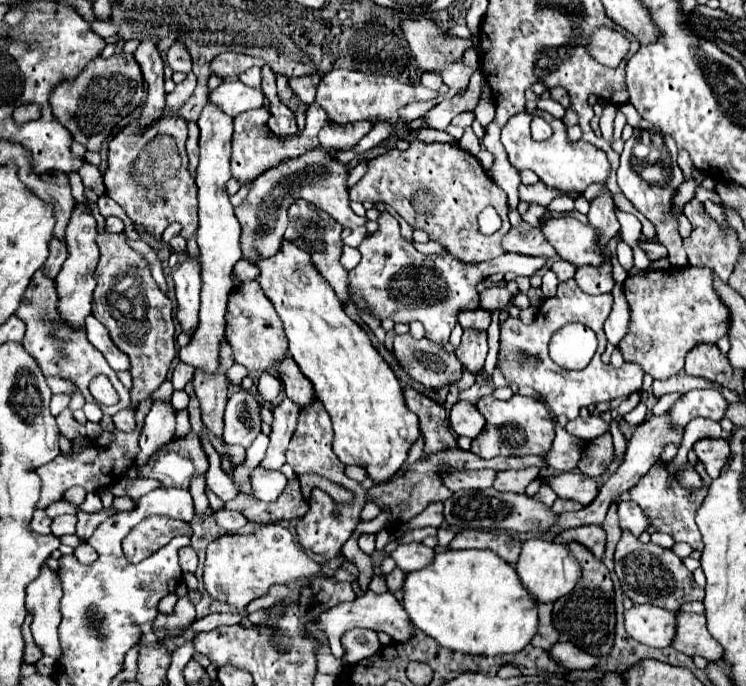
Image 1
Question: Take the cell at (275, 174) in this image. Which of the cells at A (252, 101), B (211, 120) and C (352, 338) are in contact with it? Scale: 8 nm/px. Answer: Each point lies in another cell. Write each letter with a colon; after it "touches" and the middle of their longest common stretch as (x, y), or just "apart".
A: apart
B: touches (240, 232)
C: touches (272, 254)

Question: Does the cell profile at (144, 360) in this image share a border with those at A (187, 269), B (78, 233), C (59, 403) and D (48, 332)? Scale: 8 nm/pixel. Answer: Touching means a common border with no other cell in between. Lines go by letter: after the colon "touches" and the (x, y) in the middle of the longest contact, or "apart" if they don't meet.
A: touches (175, 316)
B: touches (93, 274)
C: apart
D: touches (131, 399)

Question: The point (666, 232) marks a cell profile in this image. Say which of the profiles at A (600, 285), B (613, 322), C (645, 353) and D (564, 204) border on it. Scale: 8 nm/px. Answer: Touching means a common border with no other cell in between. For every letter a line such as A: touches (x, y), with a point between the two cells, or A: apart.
A: apart
B: apart
C: touches (679, 267)
D: apart

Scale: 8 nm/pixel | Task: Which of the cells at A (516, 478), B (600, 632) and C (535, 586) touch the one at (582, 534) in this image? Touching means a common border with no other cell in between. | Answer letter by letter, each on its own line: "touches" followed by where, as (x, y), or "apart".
A: apart
B: touches (586, 547)
C: touches (558, 543)

